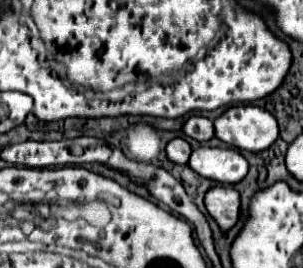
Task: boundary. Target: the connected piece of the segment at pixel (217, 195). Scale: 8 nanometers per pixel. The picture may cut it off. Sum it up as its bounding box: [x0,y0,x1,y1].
[205,185,239,231]

